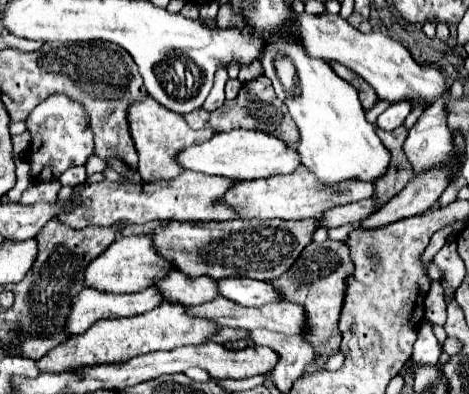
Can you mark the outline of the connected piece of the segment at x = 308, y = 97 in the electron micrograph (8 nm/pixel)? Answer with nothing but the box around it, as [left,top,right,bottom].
[263,41,391,193]

